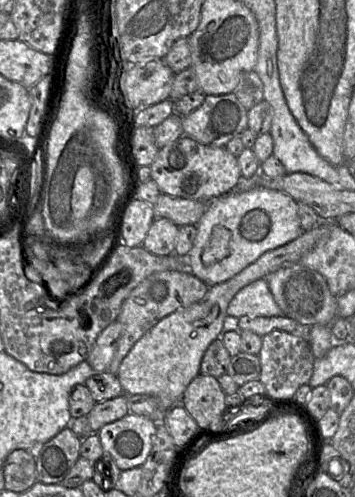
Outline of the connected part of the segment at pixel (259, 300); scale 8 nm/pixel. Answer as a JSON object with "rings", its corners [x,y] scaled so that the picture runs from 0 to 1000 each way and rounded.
{"rings":[[[749,559],[718,563],[676,581],[639,618],[639,634],[676,640],[704,636],[800,636],[777,610]]]}

